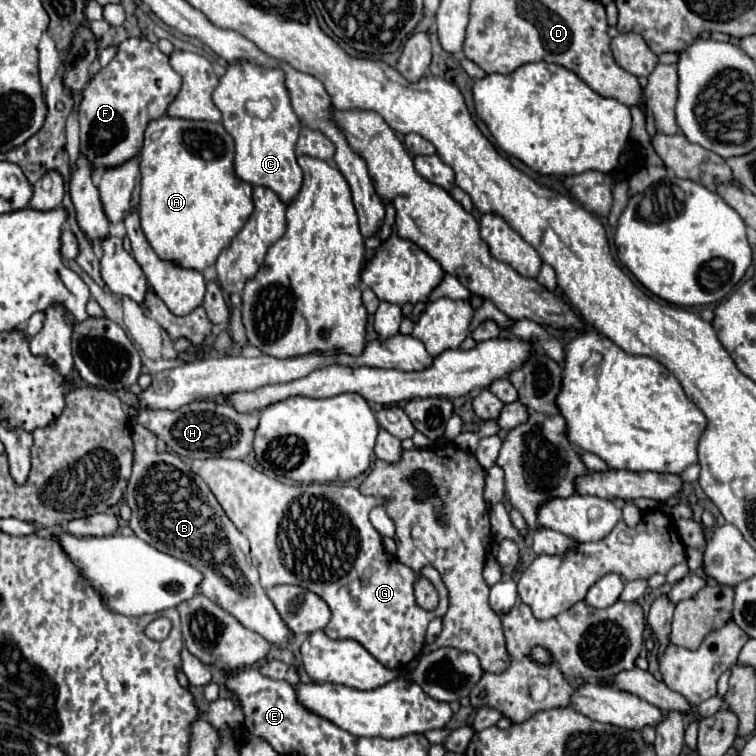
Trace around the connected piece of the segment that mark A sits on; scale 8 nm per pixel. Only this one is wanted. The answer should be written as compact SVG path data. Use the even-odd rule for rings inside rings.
M164 115L152 121L144 133L144 147L140 153L141 191L140 225L152 249L162 261L168 261L182 269L204 271L214 265L220 251L228 247L234 235L244 227L248 215L254 211L252 185L238 179L232 171L234 139L222 127L222 123L188 121Z

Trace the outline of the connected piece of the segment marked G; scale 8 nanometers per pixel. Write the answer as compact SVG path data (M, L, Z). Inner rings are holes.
M204 459L194 461L192 471L200 475L210 491L216 495L228 519L236 525L236 529L248 537L252 561L260 571L260 585L270 589L274 585L290 583L304 587L316 595L320 595L330 611L332 619L326 625L324 633L330 639L354 639L368 649L382 665L388 669L406 667L422 649L424 635L432 619L442 617L448 609L448 589L434 567L424 569L424 577L430 579L440 593L440 605L434 611L424 611L414 601L414 581L416 573L398 565L396 557L384 551L380 533L372 527L368 515L374 507L386 505L382 497L366 497L356 487L348 485L286 485L266 473L254 469L246 461L234 459Z

